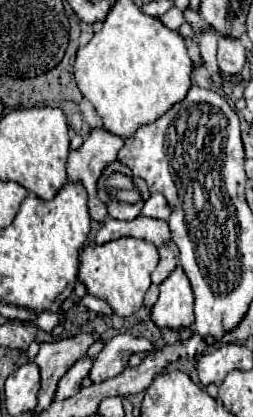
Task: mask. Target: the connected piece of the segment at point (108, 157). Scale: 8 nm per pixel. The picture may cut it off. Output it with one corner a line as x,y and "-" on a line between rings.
94,128
84,144
76,150
70,150
68,156
68,180
70,182
82,182
88,192
88,206
90,216
98,222
106,218
106,206
96,196
96,182
102,174
102,170
116,160
118,150
124,146
124,138
104,130

